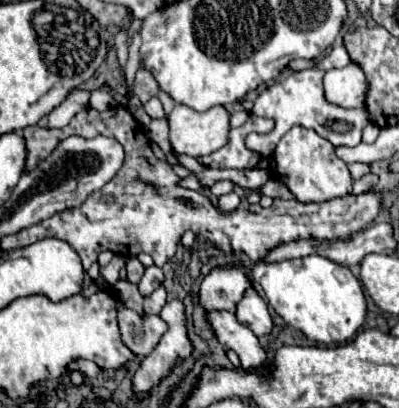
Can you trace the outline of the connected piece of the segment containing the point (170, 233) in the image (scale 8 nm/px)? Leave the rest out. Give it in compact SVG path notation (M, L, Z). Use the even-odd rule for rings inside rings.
M87 107L61 129L49 129L41 125L29 125L23 129L29 151L25 163L27 171L37 167L37 163L45 159L45 155L49 155L57 147L57 143L69 135L81 135L85 139L111 135L121 141L125 149L125 163L121 173L117 173L101 191L89 195L89 199L81 207L57 213L49 217L49 223L45 223L45 235L57 235L57 239L67 241L79 253L85 271L91 267L93 261L97 261L97 255L101 251L113 251L115 255L125 257L137 256L141 252L149 253L155 259L155 265L163 267L175 255L175 245L179 243L185 229L191 229L199 241L213 243L227 255L231 247L233 251L243 251L251 261L263 261L267 253L273 251L279 243L301 239L345 241L365 229L369 223L373 223L373 219L381 211L379 193L361 193L349 195L345 199L331 199L329 205L299 203L295 199L275 199L275 203L261 213L249 213L243 209L219 213L205 195L181 189L177 185L179 177L167 163L159 161L153 155L149 139L141 131L141 125L125 107L113 107L113 111L107 113L99 113Z

